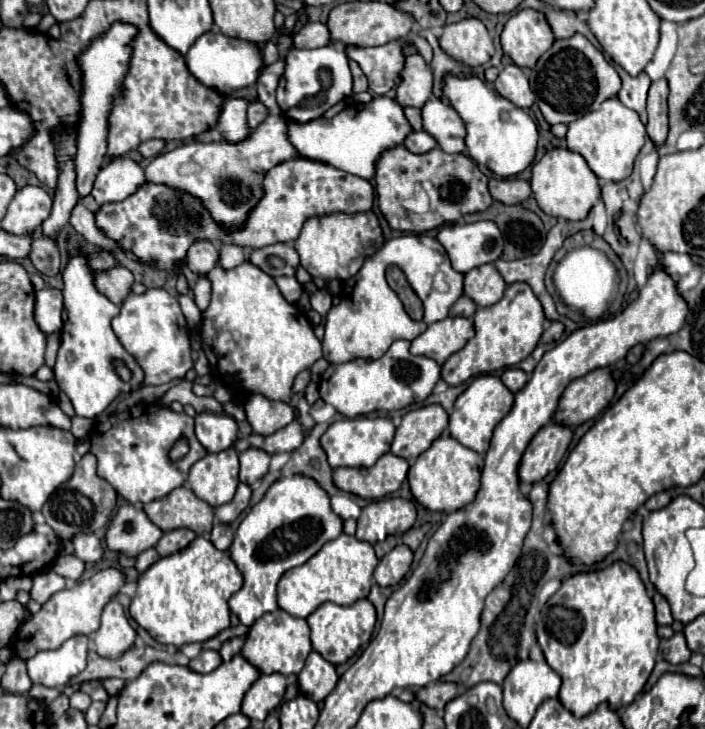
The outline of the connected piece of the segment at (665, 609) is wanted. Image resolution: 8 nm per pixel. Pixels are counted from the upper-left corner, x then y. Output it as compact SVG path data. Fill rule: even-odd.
M658 592L654 594L654 606L656 606L656 622L658 624L672 624L672 614L670 614L670 606L668 602L664 600L664 596L660 596Z

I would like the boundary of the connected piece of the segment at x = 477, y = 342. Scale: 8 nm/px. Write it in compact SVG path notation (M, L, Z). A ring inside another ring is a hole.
M510 284L502 296L500 302L478 308L474 314L474 338L466 342L466 346L458 352L454 352L444 364L442 364L442 380L448 386L458 386L466 382L472 376L488 374L500 368L514 366L522 362L526 356L532 354L536 348L540 336L542 336L542 324L544 324L544 312L542 304L536 300L534 292L528 288L528 284Z

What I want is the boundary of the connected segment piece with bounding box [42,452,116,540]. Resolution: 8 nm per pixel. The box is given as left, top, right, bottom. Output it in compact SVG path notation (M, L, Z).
M88 452L76 462L72 478L64 482L44 504L42 514L46 518L46 524L56 532L60 540L70 540L76 532L100 534L104 524L108 524L114 508L116 508L116 490L96 474L96 456Z

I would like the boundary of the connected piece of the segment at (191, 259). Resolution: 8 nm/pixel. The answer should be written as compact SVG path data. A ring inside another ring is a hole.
M196 240L186 254L186 266L196 274L208 274L218 264L218 248L210 240Z

